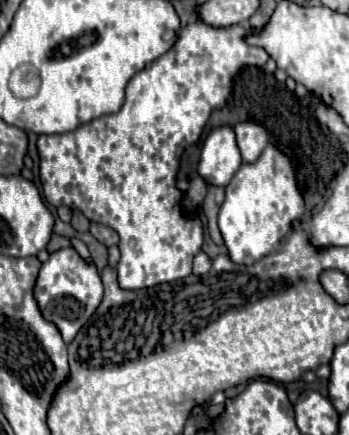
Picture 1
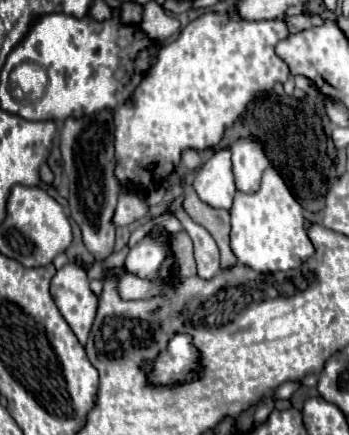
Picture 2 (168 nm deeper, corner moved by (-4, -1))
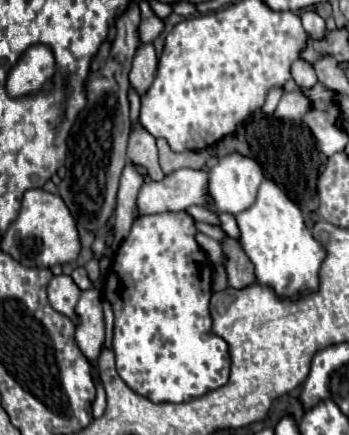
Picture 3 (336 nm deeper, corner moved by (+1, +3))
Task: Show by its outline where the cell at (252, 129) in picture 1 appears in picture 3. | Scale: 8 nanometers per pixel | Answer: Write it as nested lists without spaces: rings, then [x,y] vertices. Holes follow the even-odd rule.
[[[230,153],[212,167],[210,193],[220,211],[236,215],[254,203],[262,179],[262,167],[252,157]]]

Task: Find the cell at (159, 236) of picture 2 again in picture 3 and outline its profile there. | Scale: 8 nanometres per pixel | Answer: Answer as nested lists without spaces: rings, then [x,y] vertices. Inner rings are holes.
[[[184,211],[138,217],[130,235],[114,253],[110,273],[102,287],[102,293],[114,305],[116,315],[112,349],[116,355],[118,375],[132,391],[156,403],[190,401],[222,387],[228,381],[228,347],[220,337],[210,335],[212,321],[208,301],[212,295],[212,267],[206,253],[194,241],[194,233],[196,227],[192,225],[192,217],[188,217]]]

